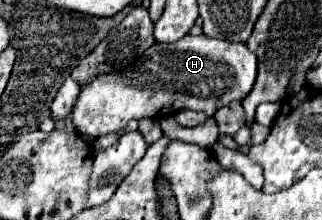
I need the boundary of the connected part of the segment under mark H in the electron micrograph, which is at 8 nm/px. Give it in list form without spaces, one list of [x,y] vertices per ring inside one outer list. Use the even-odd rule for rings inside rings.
[[[185,36],[173,44],[153,44],[137,66],[119,74],[97,76],[93,84],[81,88],[71,122],[91,138],[119,132],[131,118],[171,116],[179,110],[217,112],[233,100],[243,100],[257,76],[257,56],[241,42],[217,40],[209,36]],[[129,82],[145,82],[133,86]]]

